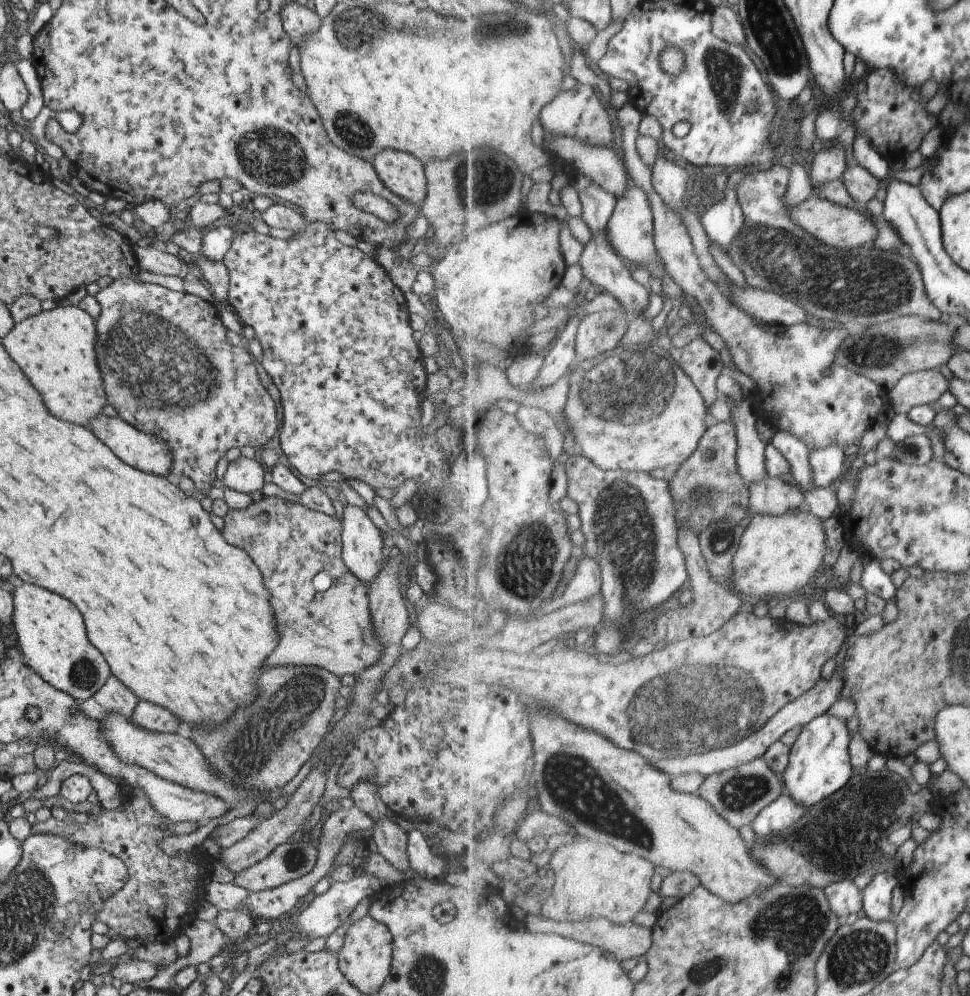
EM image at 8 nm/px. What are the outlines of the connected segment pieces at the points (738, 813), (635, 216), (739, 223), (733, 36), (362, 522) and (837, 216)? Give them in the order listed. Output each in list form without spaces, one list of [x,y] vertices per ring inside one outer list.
[[[764,757],[753,759],[743,766],[706,777],[698,794],[708,800],[729,824],[737,828],[749,826],[763,810],[785,792],[784,775],[776,773]]]
[[[639,186],[617,201],[616,210],[608,224],[608,241],[619,256],[631,260],[635,266],[651,268],[660,259],[654,239],[654,212],[647,193]]]
[[[737,169],[727,176],[723,199],[712,205],[702,217],[702,223],[711,241],[721,246],[727,253],[731,243],[744,225],[744,212],[738,199],[738,186],[745,174],[751,170]]]
[[[720,4],[711,16],[712,31],[718,37],[734,45],[746,46],[748,41],[739,12],[729,4]]]
[[[353,505],[343,507],[341,524],[342,561],[356,579],[359,579],[365,586],[369,587],[369,584],[382,569],[387,557],[387,553],[383,549],[382,540],[384,534],[373,525],[373,522],[367,517],[365,510]]]
[[[815,195],[792,207],[790,214],[794,222],[801,228],[809,231],[814,237],[822,240],[830,247],[837,247],[838,249],[856,249],[869,246],[875,242],[879,234],[879,227],[876,222],[864,212]]]

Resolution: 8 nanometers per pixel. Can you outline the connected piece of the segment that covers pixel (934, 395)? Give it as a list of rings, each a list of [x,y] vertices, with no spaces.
[[[927,369],[903,376],[890,391],[896,413],[908,413],[917,405],[938,404],[948,391],[947,378],[939,369]]]

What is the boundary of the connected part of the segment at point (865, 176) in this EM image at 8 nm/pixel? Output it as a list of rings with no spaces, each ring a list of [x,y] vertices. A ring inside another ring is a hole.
[[[855,160],[849,162],[841,180],[845,183],[853,200],[863,207],[877,196],[881,183],[872,172],[857,164]]]

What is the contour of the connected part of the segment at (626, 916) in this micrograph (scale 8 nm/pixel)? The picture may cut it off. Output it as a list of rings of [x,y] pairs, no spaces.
[[[585,837],[556,849],[550,865],[557,876],[557,890],[541,905],[539,915],[546,919],[583,922],[606,918],[616,925],[624,926],[635,920],[654,893],[652,882],[656,864]]]

